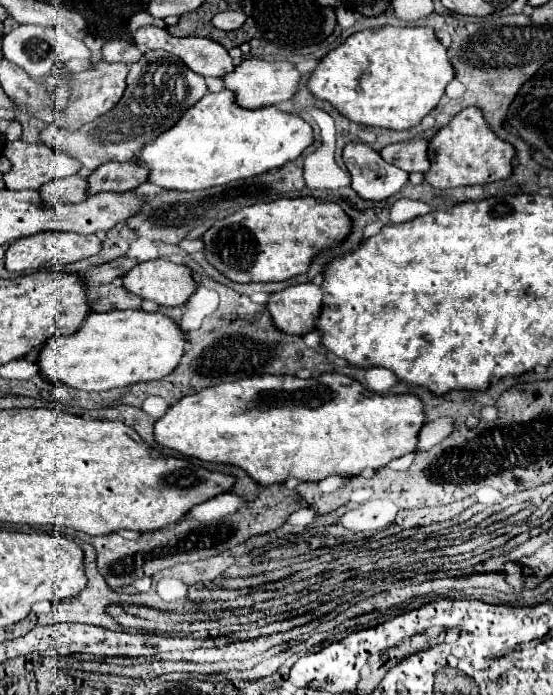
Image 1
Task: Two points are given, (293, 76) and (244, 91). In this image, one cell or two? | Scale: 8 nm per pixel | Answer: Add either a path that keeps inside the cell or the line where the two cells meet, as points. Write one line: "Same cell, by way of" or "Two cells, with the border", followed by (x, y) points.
Same cell, by way of (250, 96)

